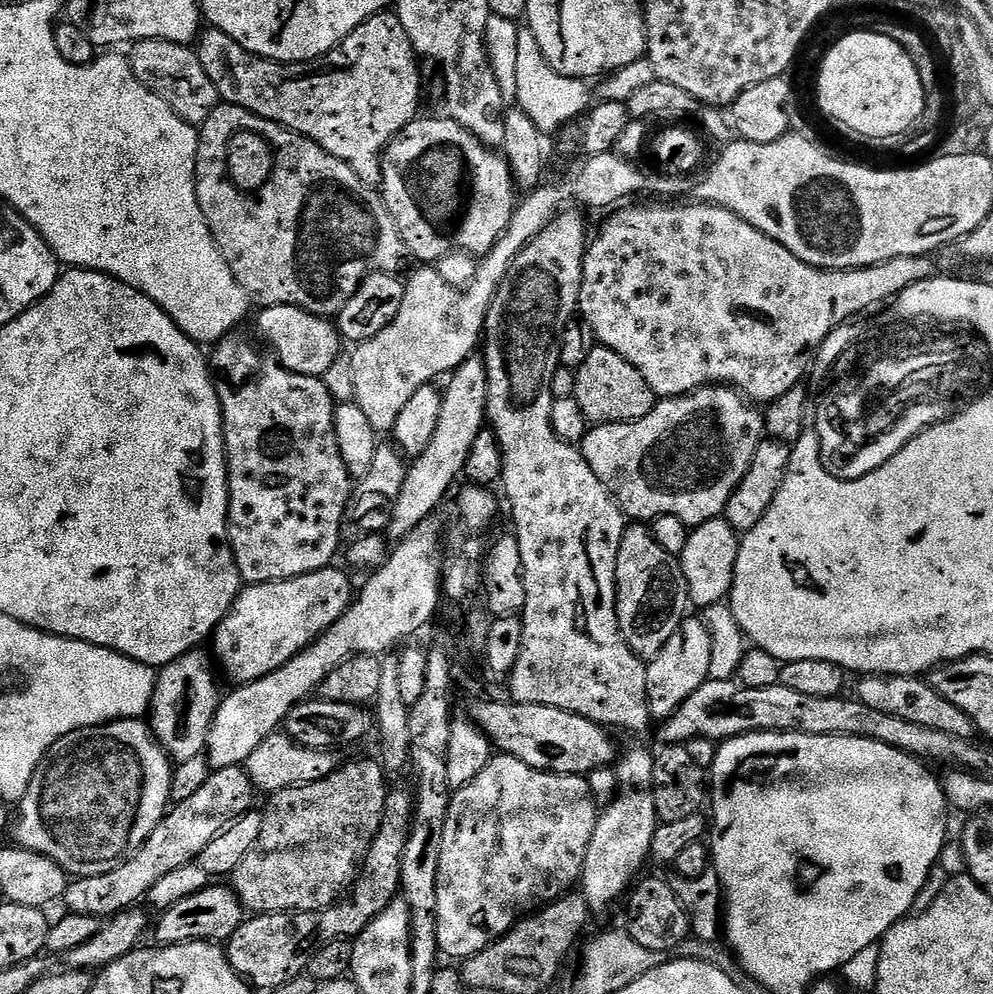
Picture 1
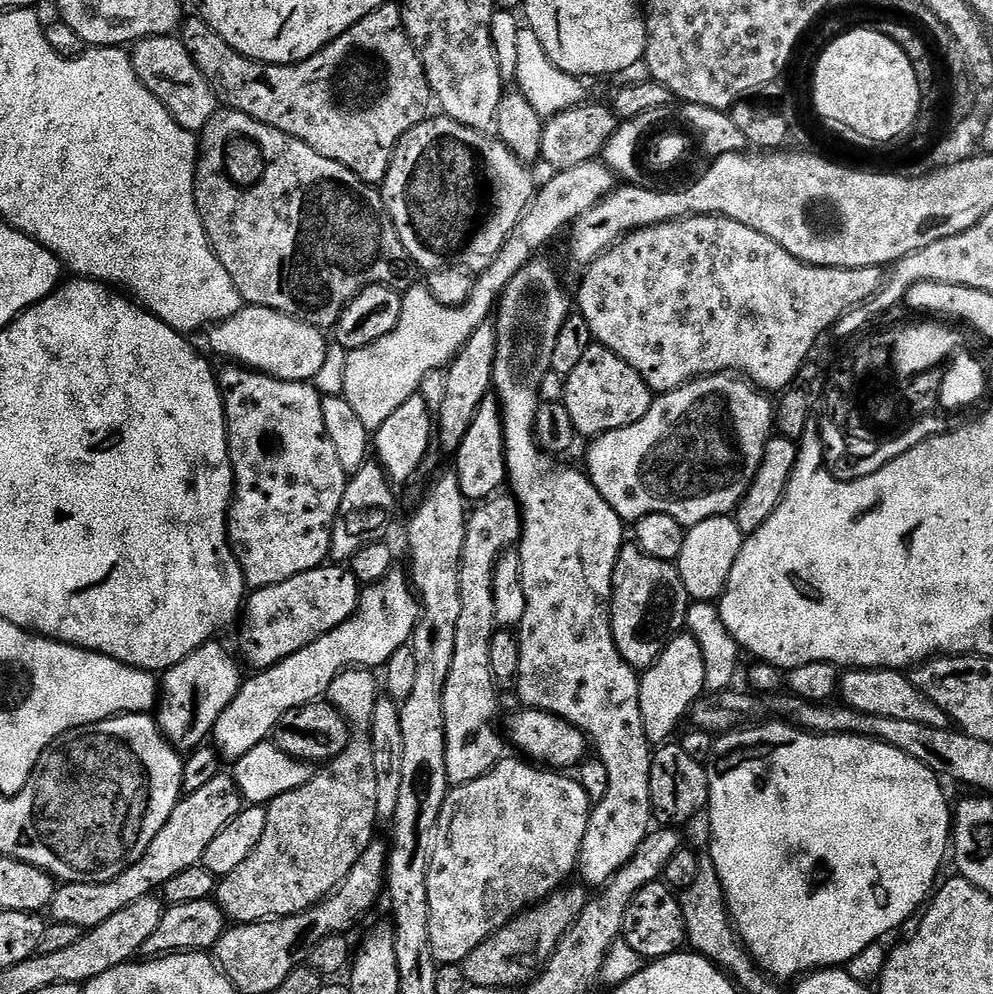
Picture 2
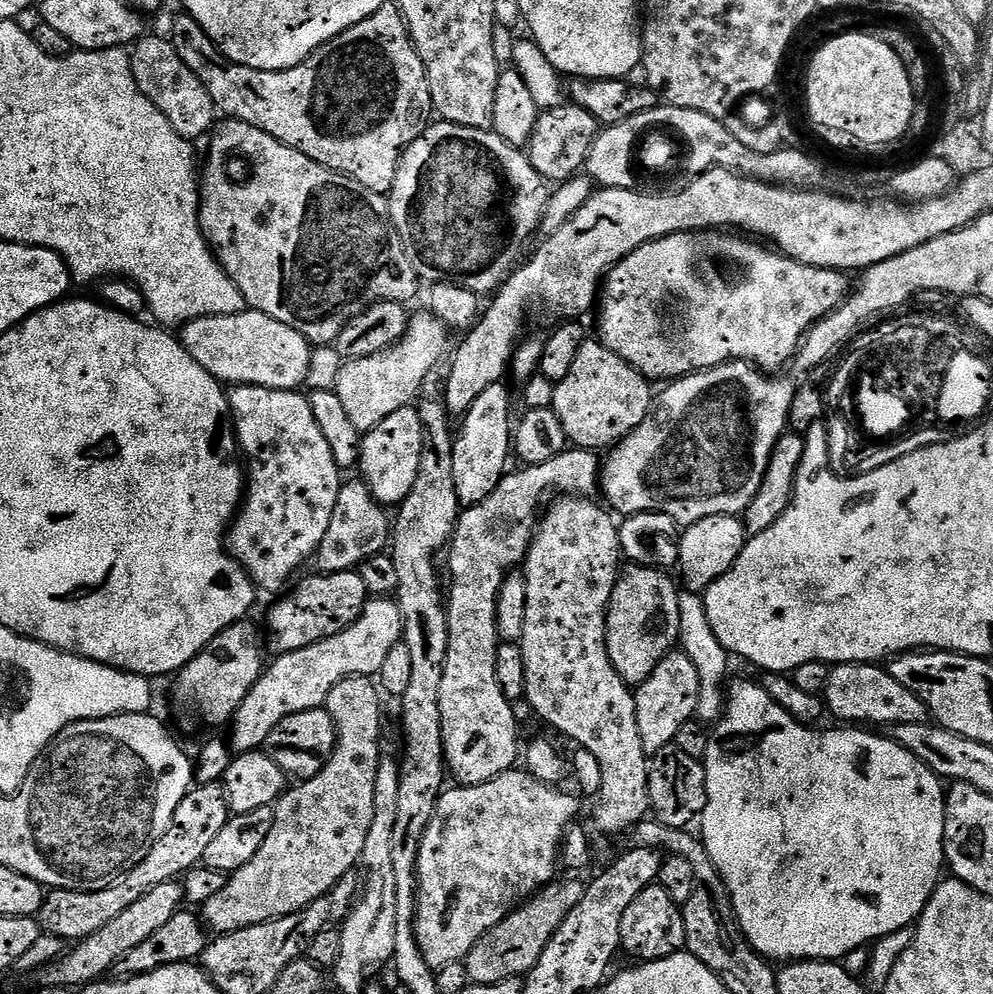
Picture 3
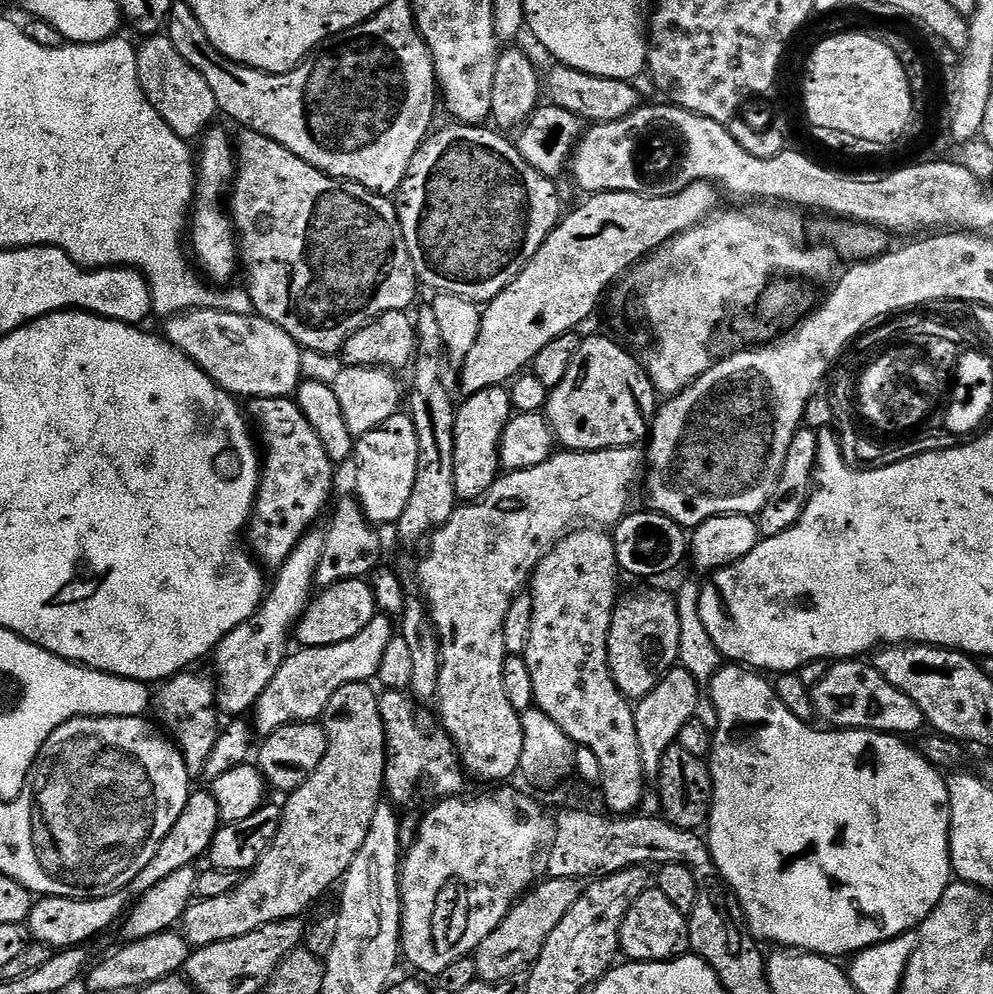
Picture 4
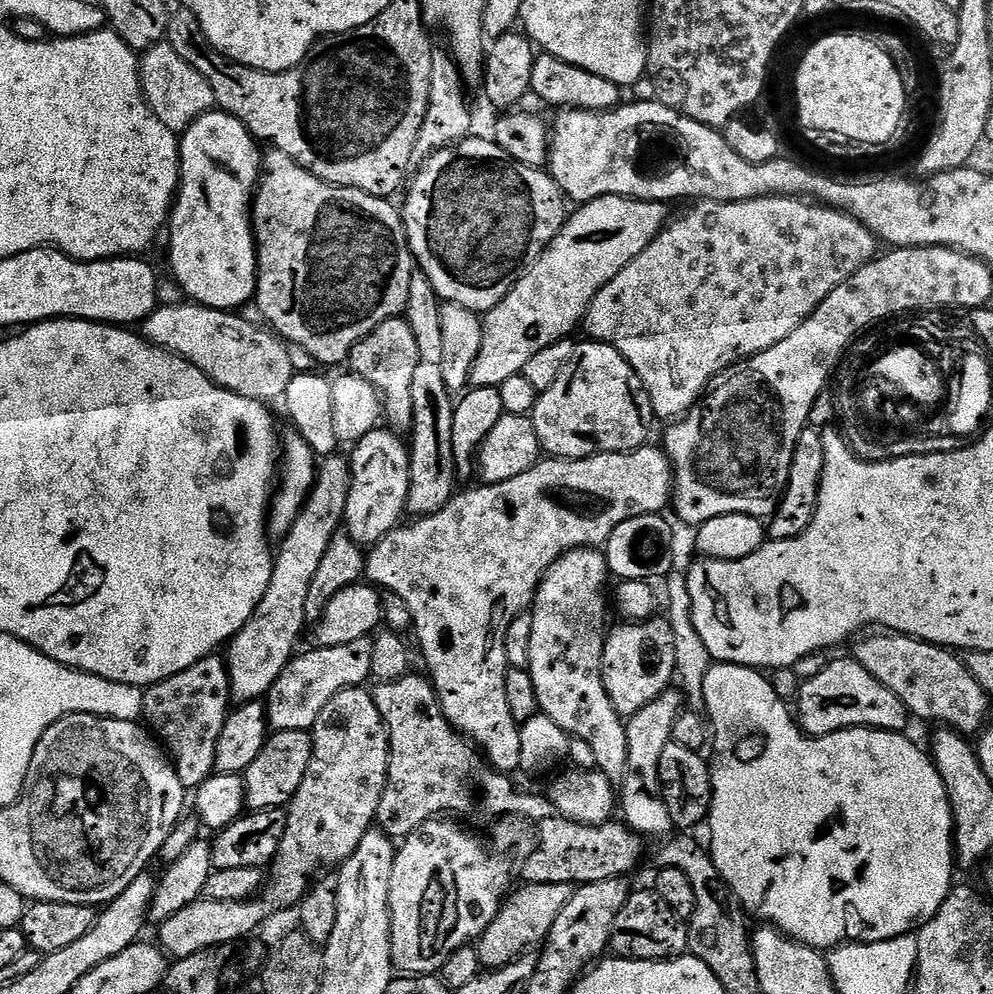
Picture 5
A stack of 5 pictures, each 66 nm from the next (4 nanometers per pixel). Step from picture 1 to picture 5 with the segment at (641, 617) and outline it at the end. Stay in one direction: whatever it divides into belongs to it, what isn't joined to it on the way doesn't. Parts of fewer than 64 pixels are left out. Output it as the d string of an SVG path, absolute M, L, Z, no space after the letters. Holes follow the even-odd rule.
M656 614L646 620L637 620L635 622L620 622L616 629L609 631L604 638L604 668L602 669L602 678L606 686L606 694L610 694L610 702L614 704L614 710L622 717L633 716L642 710L642 706L650 706L663 692L669 691L671 680L676 676L676 663L674 662L674 630L670 630L670 622L663 615Z

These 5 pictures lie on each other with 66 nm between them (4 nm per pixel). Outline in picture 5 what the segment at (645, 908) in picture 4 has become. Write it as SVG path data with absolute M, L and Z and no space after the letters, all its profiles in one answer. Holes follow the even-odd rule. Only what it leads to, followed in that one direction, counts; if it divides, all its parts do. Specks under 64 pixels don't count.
M654 890L633 891L626 906L618 910L618 918L614 918L614 930L608 946L611 955L622 960L674 960L688 952L688 926L685 921L678 919L670 906L666 906L666 902L662 902L662 898L658 898Z

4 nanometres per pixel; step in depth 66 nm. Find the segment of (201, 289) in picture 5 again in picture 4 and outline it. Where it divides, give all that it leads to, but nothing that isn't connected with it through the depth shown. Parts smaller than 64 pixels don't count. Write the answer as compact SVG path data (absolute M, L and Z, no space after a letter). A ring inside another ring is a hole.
M209 127L199 141L196 195L190 213L190 248L199 271L213 285L224 286L238 272L238 237L226 211L226 193L236 175L236 157L233 137L228 137L222 129L216 127Z

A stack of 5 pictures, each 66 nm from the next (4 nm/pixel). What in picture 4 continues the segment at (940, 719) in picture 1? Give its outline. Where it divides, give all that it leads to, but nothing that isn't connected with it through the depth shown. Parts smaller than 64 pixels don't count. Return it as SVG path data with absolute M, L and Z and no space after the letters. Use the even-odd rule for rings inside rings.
M863 659L833 663L823 678L811 685L810 691L815 715L833 729L887 732L901 738L912 738L908 736L925 731L926 721L914 698L906 698L902 690L890 686L890 682L886 682L886 678Z

